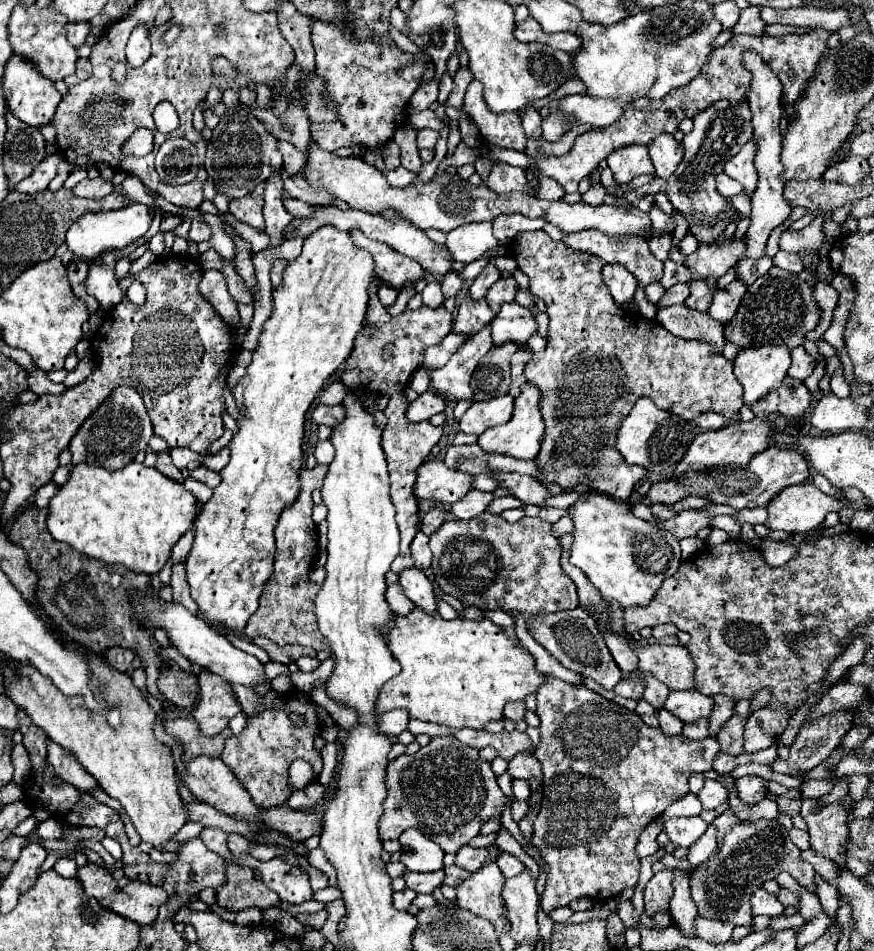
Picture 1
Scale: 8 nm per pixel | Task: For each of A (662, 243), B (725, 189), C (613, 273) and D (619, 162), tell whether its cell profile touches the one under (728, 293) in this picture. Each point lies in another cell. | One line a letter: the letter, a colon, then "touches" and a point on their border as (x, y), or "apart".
A: apart
B: apart
C: apart
D: apart

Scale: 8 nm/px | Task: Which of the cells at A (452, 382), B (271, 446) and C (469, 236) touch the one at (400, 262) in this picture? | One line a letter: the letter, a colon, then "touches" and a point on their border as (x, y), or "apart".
A: apart
B: touches (362, 250)
C: apart

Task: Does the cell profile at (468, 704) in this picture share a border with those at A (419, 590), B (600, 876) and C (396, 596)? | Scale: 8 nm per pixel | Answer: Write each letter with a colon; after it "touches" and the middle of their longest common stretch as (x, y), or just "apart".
A: touches (425, 610)
B: touches (541, 685)
C: touches (407, 614)

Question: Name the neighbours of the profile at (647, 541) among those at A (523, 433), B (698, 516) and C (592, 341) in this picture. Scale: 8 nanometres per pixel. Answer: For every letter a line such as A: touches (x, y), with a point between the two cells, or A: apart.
A: apart
B: touches (668, 532)
C: touches (609, 496)

